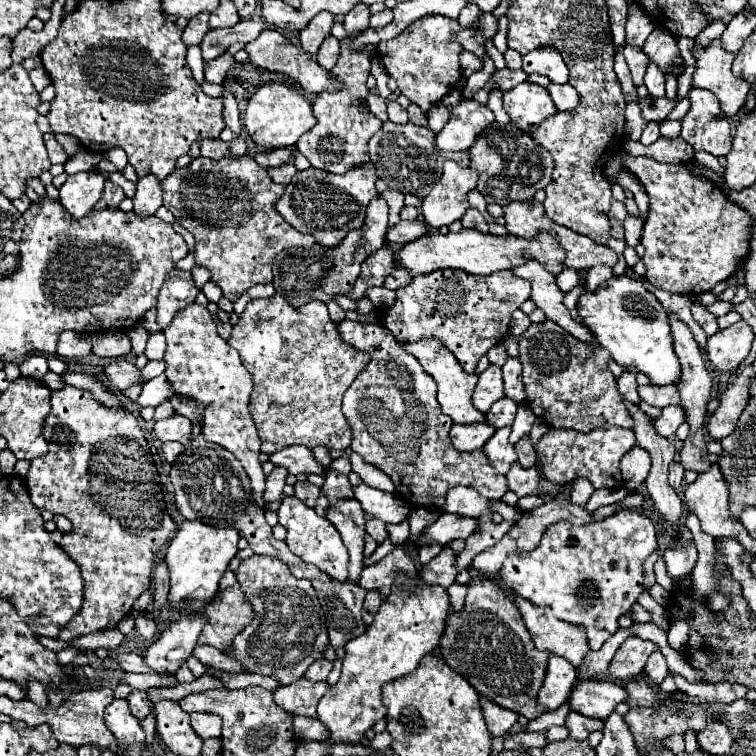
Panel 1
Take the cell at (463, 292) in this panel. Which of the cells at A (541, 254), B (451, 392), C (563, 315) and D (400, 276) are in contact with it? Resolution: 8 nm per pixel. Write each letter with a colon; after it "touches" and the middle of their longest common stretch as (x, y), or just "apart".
A: touches (463, 271)
B: touches (447, 349)
C: touches (524, 279)
D: touches (405, 285)

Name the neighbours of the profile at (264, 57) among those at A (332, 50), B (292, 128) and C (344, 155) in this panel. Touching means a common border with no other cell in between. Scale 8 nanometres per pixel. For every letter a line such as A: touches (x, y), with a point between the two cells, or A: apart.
A: touches (320, 65)
B: touches (302, 90)
C: touches (331, 91)

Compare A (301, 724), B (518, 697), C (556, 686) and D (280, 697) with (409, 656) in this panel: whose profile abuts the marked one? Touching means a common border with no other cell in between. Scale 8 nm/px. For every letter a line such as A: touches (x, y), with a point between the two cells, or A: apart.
A: touches (325, 727)
B: touches (443, 630)
C: apart
D: touches (319, 700)

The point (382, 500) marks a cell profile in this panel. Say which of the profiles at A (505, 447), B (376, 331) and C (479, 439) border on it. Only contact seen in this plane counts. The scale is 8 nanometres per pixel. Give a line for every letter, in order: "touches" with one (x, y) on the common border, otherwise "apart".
A: apart
B: touches (403, 499)
C: apart

